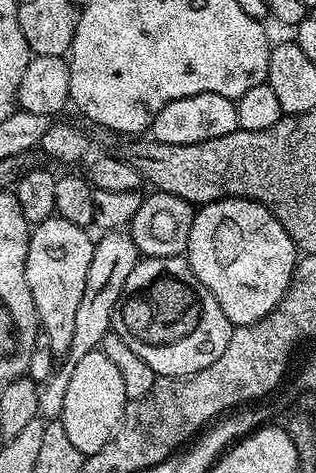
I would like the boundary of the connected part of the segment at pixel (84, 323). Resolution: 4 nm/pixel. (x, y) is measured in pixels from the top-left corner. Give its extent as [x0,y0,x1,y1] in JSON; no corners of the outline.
[38,231,141,418]

